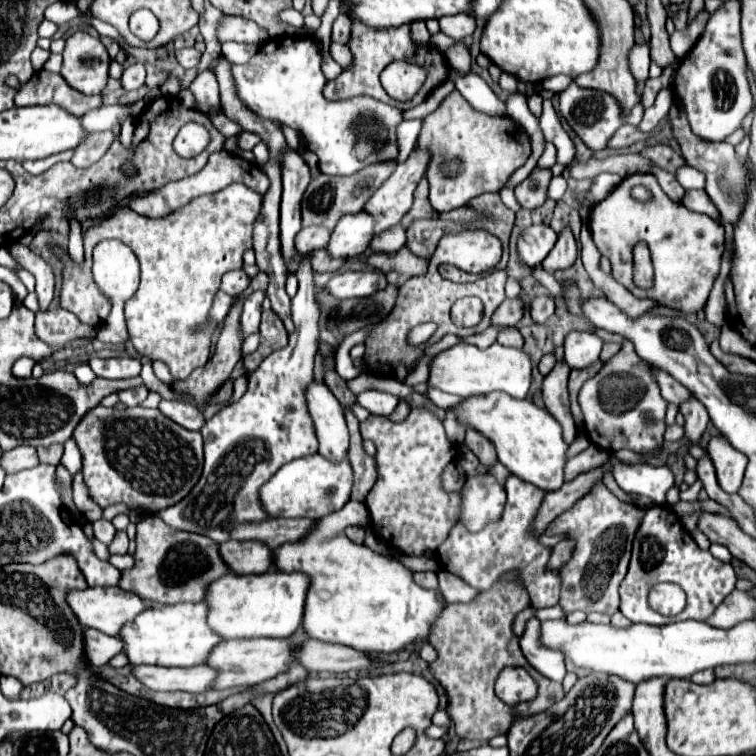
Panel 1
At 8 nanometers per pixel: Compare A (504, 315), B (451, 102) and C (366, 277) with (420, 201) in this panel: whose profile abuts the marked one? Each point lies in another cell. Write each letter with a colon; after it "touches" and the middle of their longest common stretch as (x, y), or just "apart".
A: apart
B: touches (428, 198)
C: apart

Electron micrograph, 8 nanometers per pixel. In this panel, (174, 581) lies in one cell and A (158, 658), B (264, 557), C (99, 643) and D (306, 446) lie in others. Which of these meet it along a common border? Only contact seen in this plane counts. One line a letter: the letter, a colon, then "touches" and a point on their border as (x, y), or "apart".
A: touches (176, 603)
B: touches (222, 559)
C: apart
D: touches (186, 530)

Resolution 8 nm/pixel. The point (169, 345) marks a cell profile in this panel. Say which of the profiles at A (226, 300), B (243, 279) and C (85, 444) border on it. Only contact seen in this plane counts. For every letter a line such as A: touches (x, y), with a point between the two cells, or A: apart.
A: touches (211, 308)
B: touches (226, 273)
C: apart

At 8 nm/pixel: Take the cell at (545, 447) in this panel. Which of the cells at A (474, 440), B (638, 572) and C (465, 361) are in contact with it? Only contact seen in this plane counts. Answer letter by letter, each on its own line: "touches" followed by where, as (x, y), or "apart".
A: touches (488, 438)
B: apart
C: touches (496, 391)

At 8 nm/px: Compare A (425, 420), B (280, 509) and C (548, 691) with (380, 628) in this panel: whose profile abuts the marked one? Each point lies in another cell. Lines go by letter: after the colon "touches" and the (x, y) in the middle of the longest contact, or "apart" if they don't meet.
A: touches (368, 511)
B: touches (334, 511)
C: touches (435, 624)

